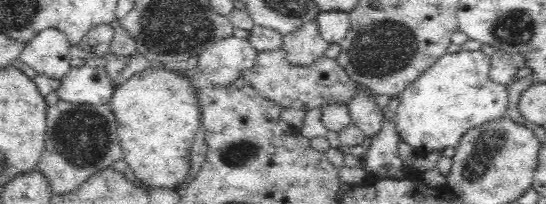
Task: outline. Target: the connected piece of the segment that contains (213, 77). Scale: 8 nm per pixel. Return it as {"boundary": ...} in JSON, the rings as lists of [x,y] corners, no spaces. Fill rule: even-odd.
{"boundary":[[[231,35],[215,41],[197,56],[197,68],[207,84],[224,87],[248,71],[256,63],[258,53],[247,38]]]}

